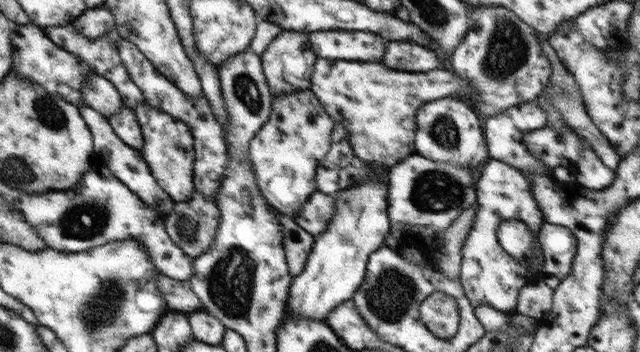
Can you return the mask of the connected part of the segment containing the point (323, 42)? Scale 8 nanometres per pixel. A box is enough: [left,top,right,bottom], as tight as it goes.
[308,31,385,60]

